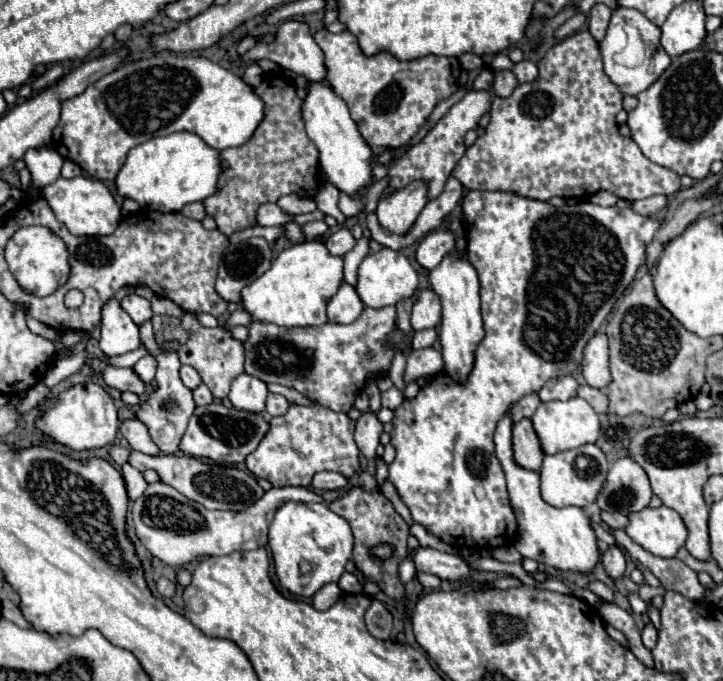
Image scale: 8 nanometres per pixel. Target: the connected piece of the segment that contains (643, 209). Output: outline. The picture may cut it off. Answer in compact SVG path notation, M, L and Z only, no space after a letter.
M651 196L651 198L645 198L645 200L637 200L633 202L633 210L639 212L641 216L653 216L653 214L659 214L665 206L667 206L667 196Z

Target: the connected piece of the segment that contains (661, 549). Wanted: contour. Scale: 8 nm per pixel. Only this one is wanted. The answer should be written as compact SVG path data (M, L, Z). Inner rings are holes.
M667 506L629 514L625 532L633 542L659 558L673 558L687 540L687 528L681 516Z

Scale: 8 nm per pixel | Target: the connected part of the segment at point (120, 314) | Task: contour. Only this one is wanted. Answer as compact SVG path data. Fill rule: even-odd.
M111 298L101 312L101 350L107 356L119 356L137 348L141 348L139 326L123 312L121 304Z

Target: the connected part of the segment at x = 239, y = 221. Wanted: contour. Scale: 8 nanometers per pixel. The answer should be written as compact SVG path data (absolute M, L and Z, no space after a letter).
M267 74L255 92L265 102L265 120L247 144L221 152L225 170L219 178L217 192L203 200L207 214L215 218L217 228L227 236L255 226L257 208L261 204L277 202L285 194L313 198L321 186L319 150L305 134L301 114L303 100L297 96L293 84L277 74Z

